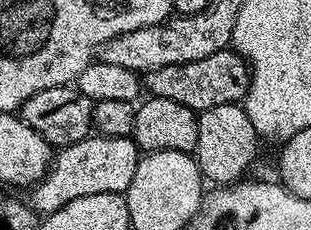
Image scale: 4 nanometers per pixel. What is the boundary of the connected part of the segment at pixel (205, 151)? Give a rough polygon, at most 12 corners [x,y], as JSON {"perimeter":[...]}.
{"perimeter":[[240,104],[197,113],[206,182],[246,176],[259,138]]}

